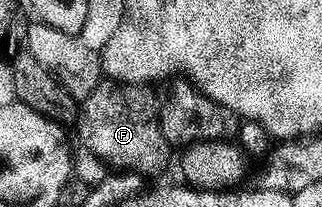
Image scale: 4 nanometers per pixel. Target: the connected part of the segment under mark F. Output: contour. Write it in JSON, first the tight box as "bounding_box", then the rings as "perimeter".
{"bounding_box":[73,80,173,174],"perimeter":[[[103,80],[92,88],[87,97],[82,99],[78,107],[78,117],[73,123],[73,129],[79,133],[79,142],[84,151],[97,155],[108,167],[119,172],[132,174],[159,174],[167,166],[167,161],[173,153],[172,147],[165,140],[159,127],[159,108],[157,94],[151,91],[152,87],[138,82],[117,82]]]}

